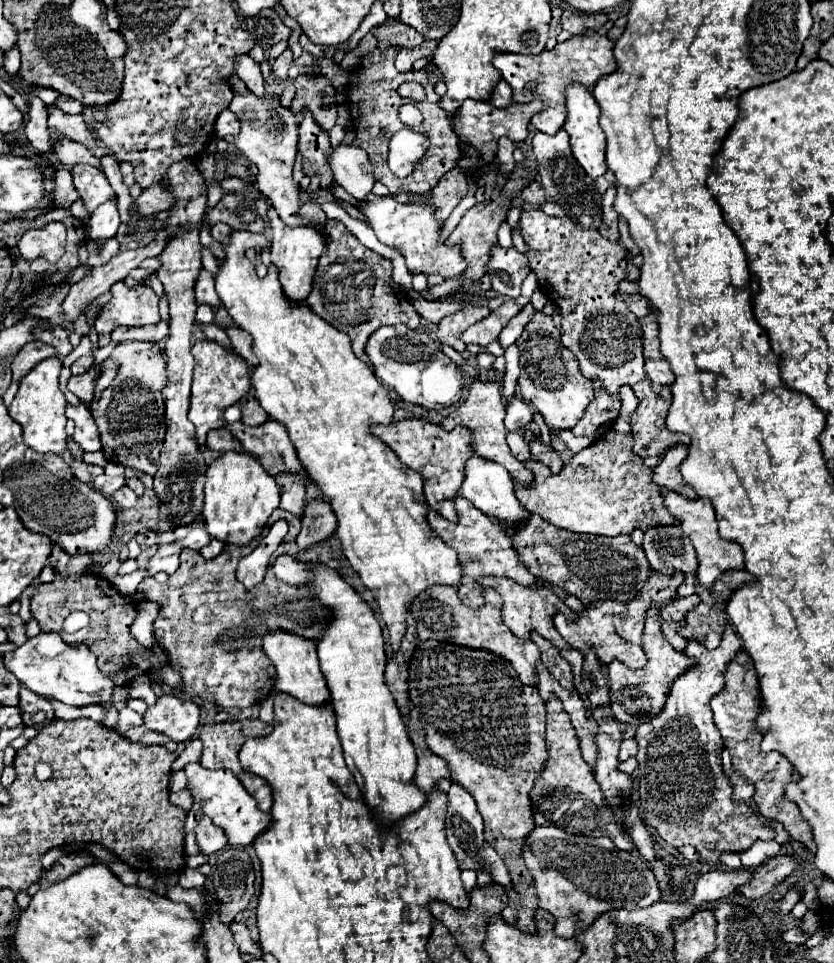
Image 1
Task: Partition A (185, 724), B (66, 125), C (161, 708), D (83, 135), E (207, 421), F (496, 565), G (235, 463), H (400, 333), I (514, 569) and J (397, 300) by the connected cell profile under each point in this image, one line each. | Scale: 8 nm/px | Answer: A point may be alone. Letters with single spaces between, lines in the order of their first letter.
A C
B D
E
F I
G
H
J

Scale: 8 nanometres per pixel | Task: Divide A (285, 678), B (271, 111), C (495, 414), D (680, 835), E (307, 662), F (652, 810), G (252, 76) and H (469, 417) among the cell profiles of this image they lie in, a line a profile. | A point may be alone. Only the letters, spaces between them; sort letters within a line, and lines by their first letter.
A E
B
C H
D F
G

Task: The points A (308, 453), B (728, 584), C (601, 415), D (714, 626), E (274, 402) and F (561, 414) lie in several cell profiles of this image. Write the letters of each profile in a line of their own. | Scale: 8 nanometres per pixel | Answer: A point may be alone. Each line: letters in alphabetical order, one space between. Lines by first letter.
A E
B D
C
F

